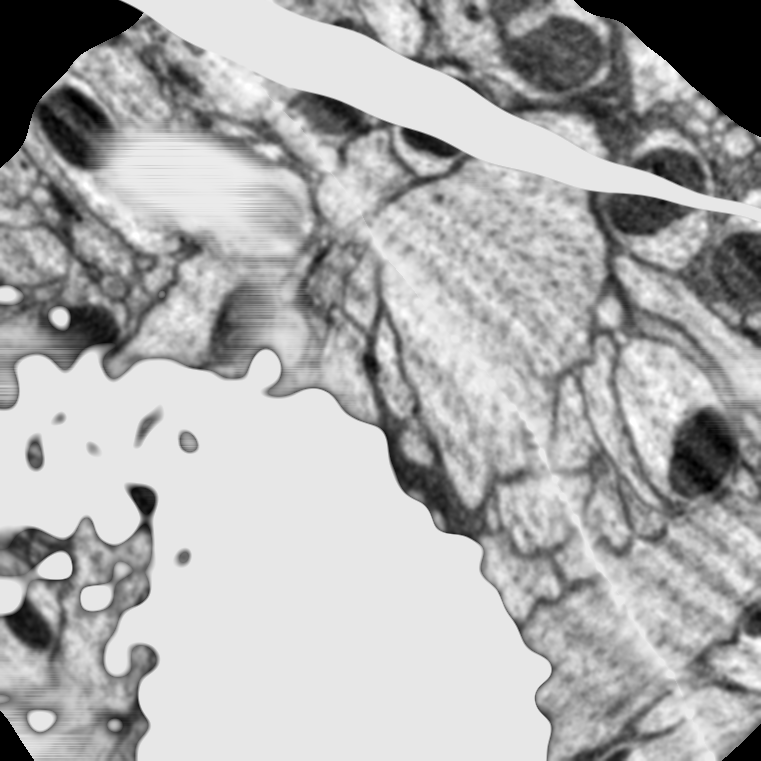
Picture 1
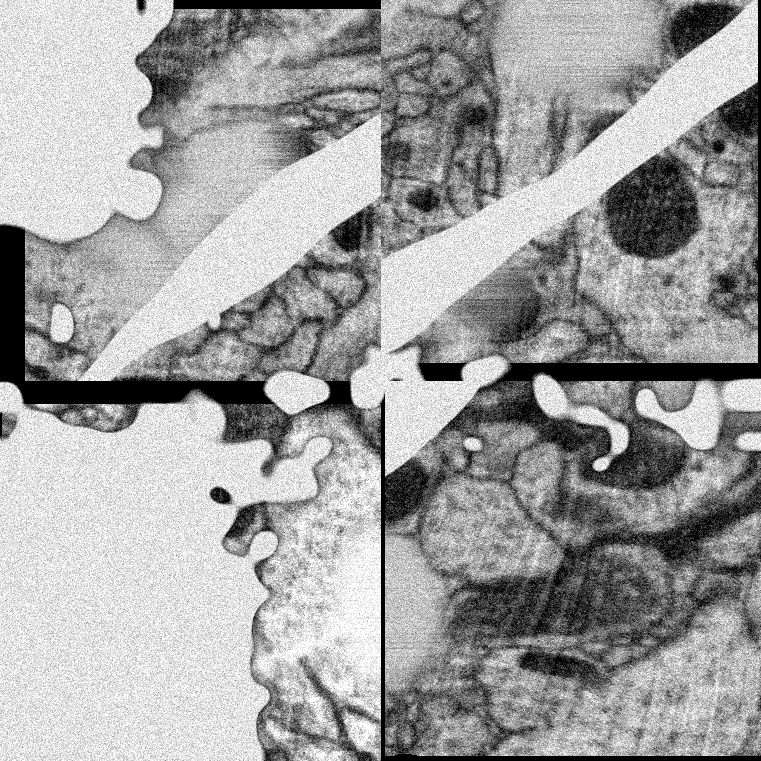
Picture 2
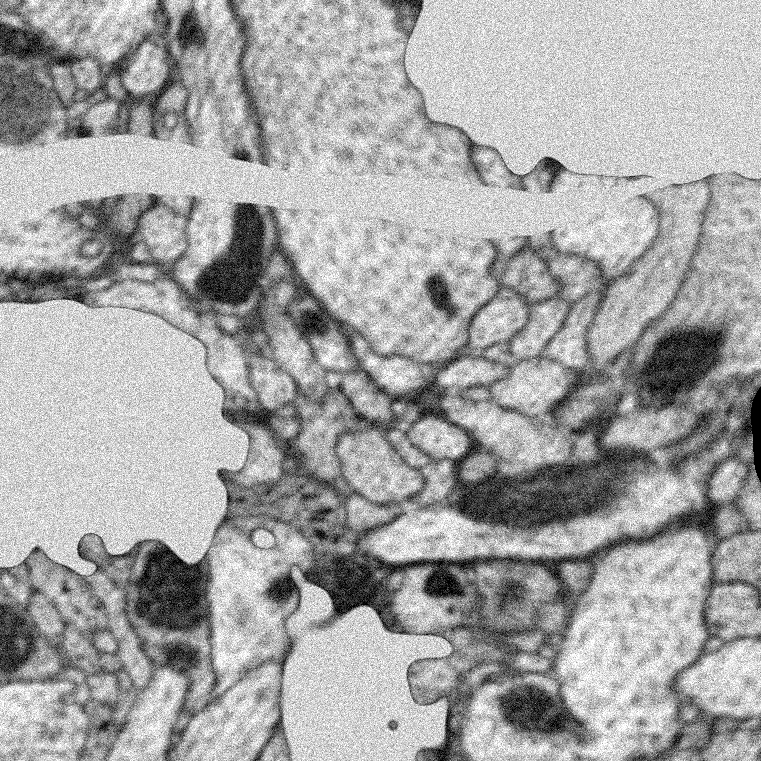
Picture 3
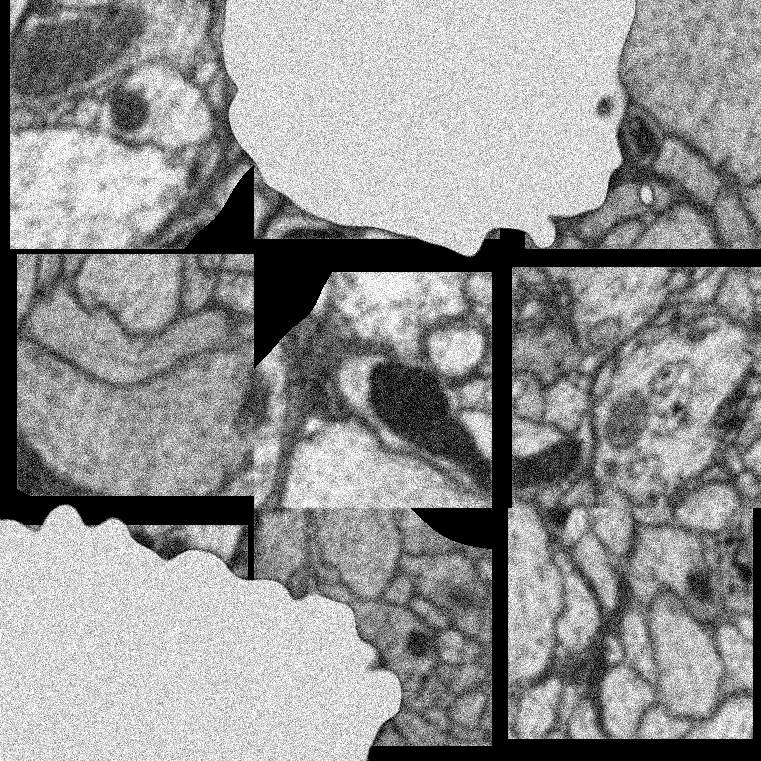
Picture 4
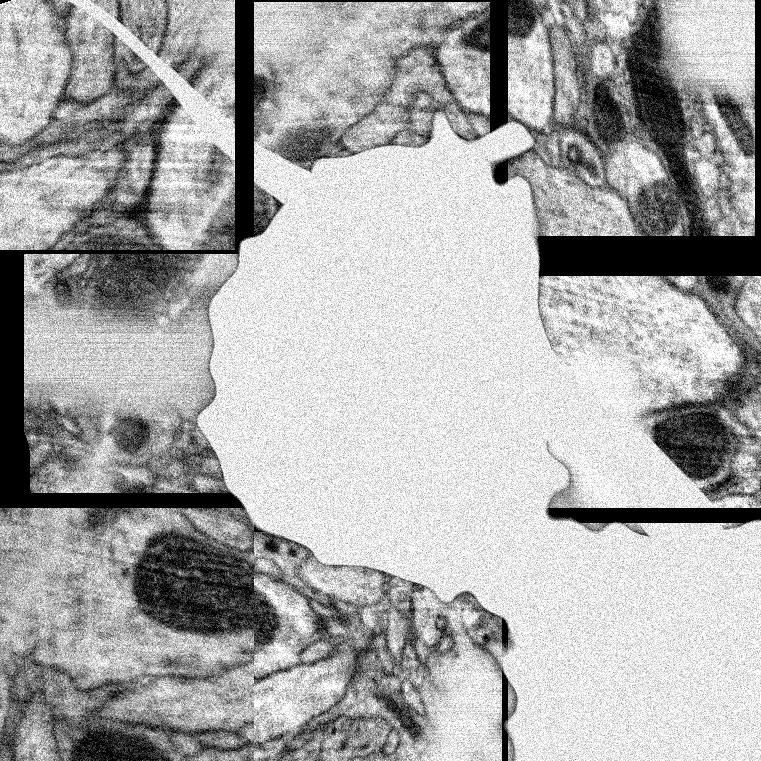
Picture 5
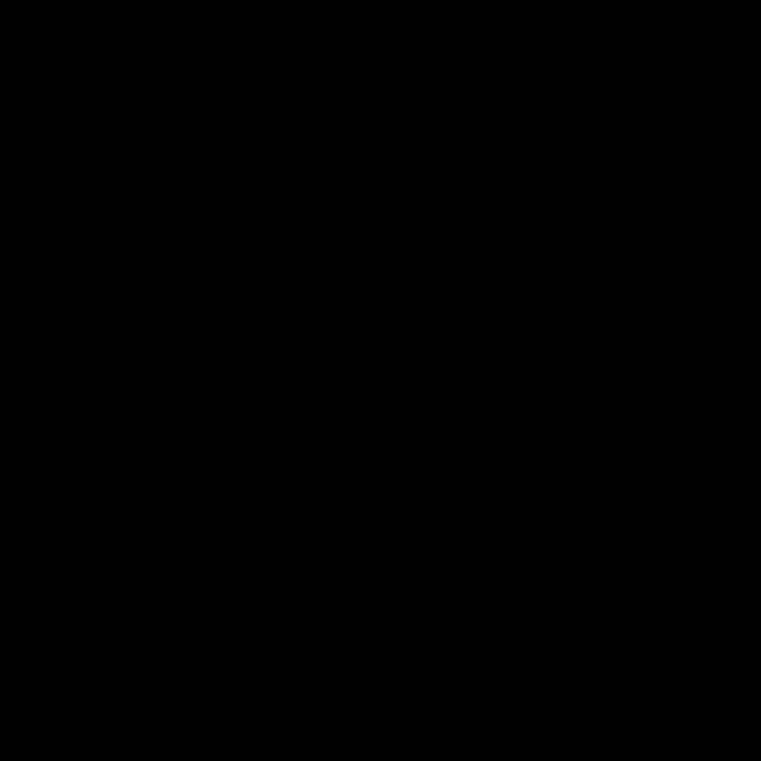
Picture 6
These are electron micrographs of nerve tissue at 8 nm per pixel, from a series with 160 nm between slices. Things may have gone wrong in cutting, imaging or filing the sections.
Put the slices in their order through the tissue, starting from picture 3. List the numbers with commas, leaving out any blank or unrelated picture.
3, 4, 5, 2, 1

